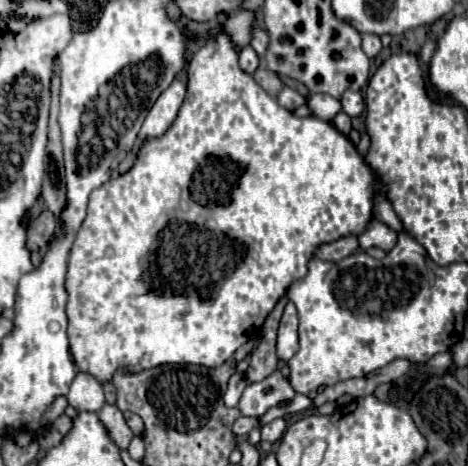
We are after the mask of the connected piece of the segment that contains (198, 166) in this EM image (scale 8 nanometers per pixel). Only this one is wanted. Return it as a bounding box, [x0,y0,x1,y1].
[67,33,379,383]

